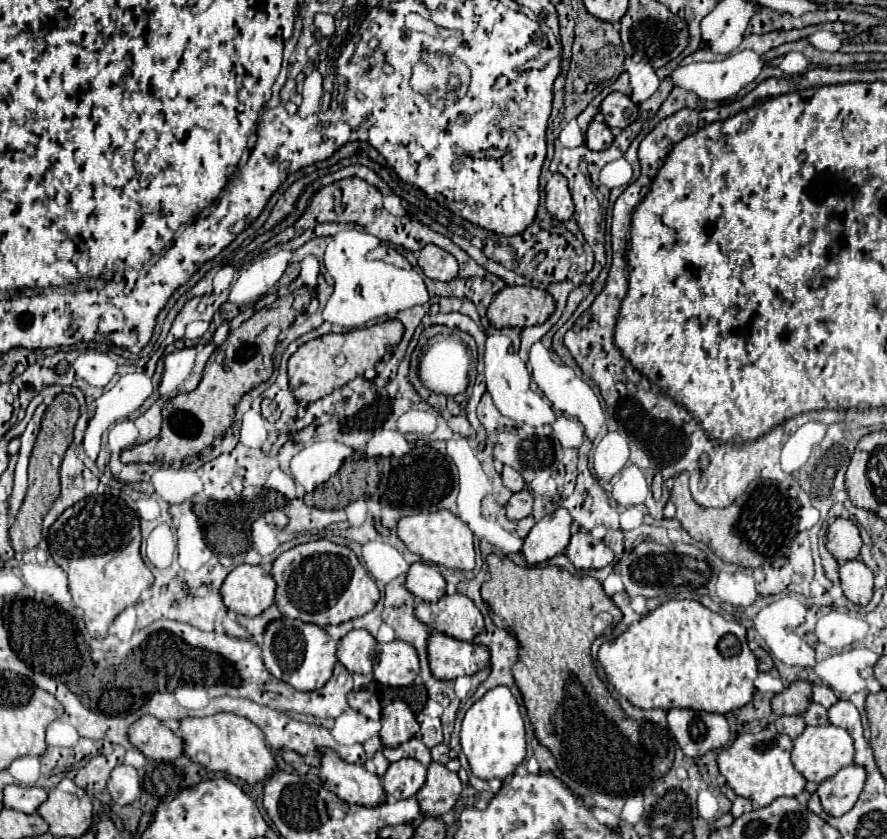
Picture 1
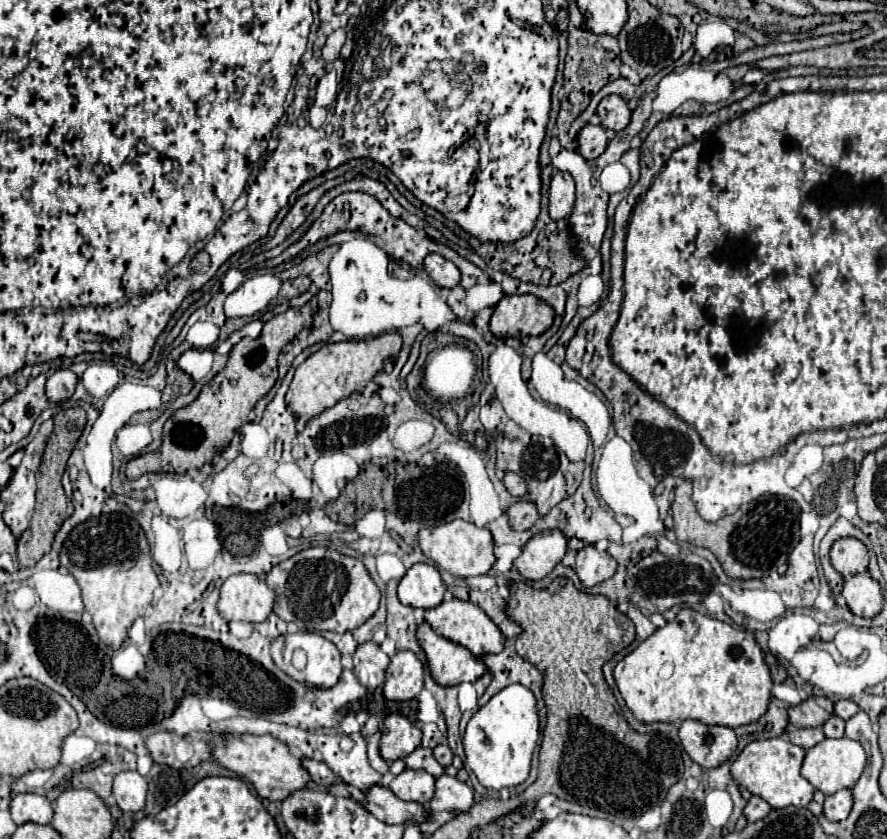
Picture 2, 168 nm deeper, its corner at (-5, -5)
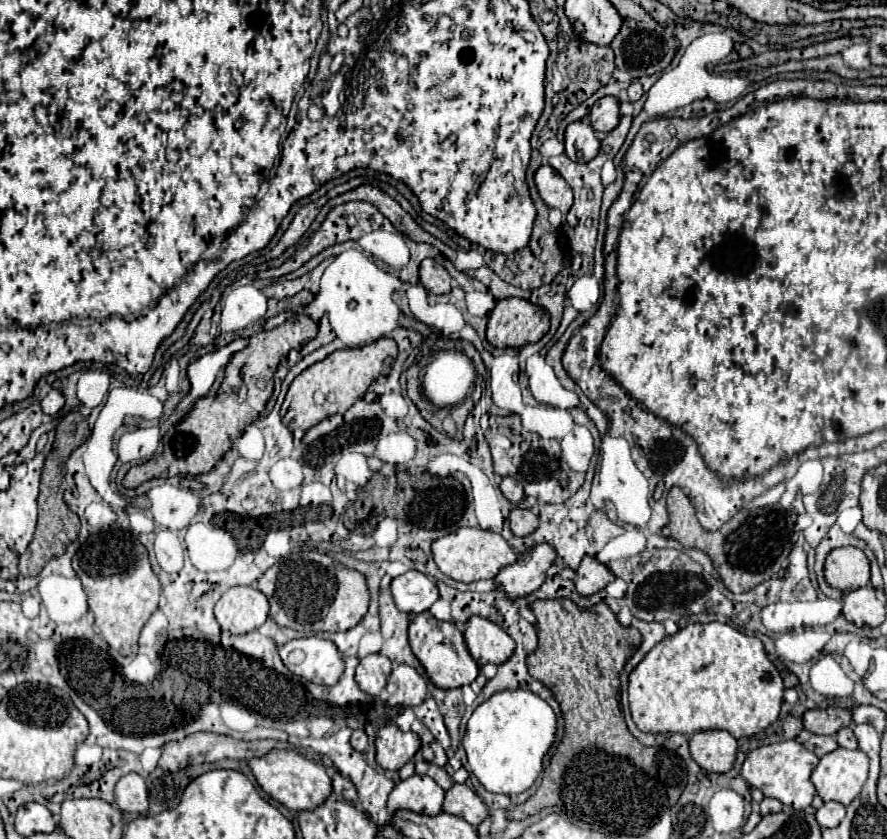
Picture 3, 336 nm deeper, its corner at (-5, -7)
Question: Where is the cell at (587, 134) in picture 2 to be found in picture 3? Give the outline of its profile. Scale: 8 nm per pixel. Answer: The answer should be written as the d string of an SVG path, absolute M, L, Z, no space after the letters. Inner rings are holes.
M573 122L565 130L565 154L573 162L591 162L599 154L601 142L595 136L595 130L587 122Z

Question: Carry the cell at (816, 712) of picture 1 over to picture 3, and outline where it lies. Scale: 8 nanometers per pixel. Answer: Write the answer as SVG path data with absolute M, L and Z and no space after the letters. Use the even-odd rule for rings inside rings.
M845 726L845 728L841 728L837 734L835 734L835 740L837 740L837 744L839 746L843 746L843 748L857 748L857 742L855 742L855 734L853 734L853 730L849 728L849 726Z

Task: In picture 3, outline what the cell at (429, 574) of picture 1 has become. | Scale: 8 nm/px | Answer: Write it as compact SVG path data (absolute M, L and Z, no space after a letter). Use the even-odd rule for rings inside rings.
M409 570L401 576L397 576L391 582L391 592L395 606L401 612L415 612L421 614L433 606L433 602L439 598L437 582L417 570Z

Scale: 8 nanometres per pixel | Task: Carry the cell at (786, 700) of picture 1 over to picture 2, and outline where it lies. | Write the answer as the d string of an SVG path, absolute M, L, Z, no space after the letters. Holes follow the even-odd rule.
M811 696L789 710L789 722L795 728L817 728L833 716L833 702L823 696Z

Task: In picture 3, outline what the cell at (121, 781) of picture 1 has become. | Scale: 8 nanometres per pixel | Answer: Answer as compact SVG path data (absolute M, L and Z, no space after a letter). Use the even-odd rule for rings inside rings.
M125 774L119 778L115 786L115 802L119 810L131 814L145 814L147 812L147 786L143 776L139 774Z

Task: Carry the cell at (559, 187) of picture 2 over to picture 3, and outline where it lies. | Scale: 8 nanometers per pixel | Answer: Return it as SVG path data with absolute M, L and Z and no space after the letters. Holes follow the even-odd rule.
M549 164L541 166L535 174L535 184L539 190L539 196L545 200L549 208L561 210L561 214L567 214L573 204L573 190L563 180L563 176Z

